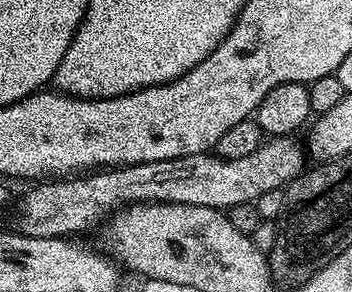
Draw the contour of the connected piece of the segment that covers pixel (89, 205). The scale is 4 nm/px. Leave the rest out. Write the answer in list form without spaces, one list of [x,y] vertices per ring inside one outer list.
[[[269,137],[262,142],[255,153],[247,157],[220,159],[216,153],[203,155],[188,155],[175,157],[167,161],[147,161],[136,163],[130,167],[114,167],[112,169],[97,169],[80,177],[58,177],[52,181],[41,181],[21,199],[17,207],[16,230],[22,235],[43,237],[44,239],[60,239],[73,237],[87,227],[93,227],[97,222],[108,220],[114,211],[129,206],[130,203],[179,203],[181,205],[203,205],[228,209],[240,203],[256,203],[258,197],[268,191],[284,188],[293,182],[302,171],[306,170],[307,151],[297,144],[293,137]]]

